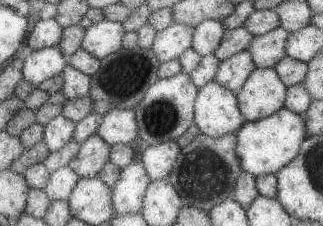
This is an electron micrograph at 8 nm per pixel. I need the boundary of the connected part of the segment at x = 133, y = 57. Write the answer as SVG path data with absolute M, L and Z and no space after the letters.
M137 45L131 49L121 47L106 58L101 58L99 69L90 75L91 87L87 95L92 101L92 111L102 116L110 109L135 109L145 92L158 78L156 73L159 64L160 61L155 59L150 47L142 48Z

